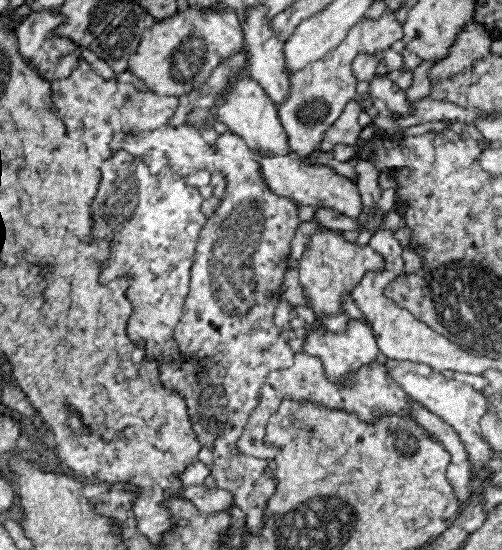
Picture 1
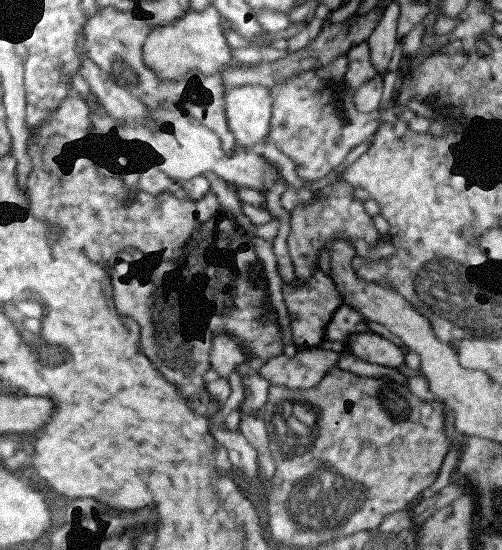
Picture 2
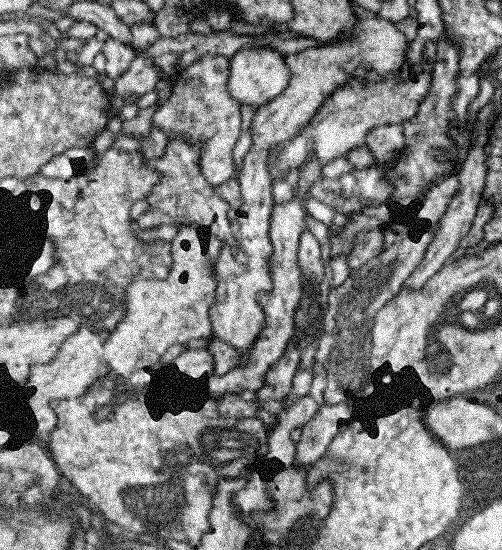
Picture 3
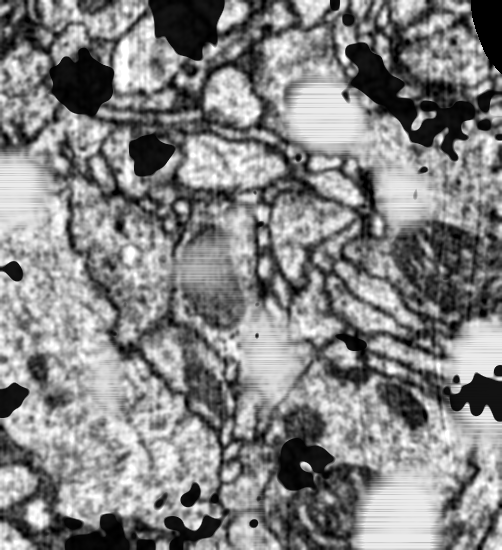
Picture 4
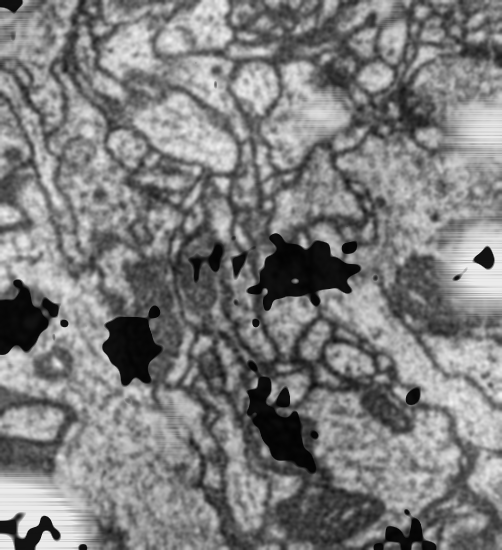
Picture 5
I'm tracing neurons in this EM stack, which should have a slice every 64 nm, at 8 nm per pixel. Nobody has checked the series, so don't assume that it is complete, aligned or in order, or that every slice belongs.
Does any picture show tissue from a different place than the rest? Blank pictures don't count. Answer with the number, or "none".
none

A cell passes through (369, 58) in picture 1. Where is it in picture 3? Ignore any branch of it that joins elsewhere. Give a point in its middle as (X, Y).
(142, 35)

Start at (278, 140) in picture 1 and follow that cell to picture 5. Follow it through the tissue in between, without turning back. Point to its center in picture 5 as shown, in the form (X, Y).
(255, 87)

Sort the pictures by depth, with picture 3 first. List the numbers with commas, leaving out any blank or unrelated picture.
3, 5, 2, 4, 1

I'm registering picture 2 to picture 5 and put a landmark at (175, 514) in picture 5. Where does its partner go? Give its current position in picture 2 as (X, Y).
(210, 510)

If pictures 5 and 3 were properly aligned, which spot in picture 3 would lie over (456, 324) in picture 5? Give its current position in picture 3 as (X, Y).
(33, 317)

